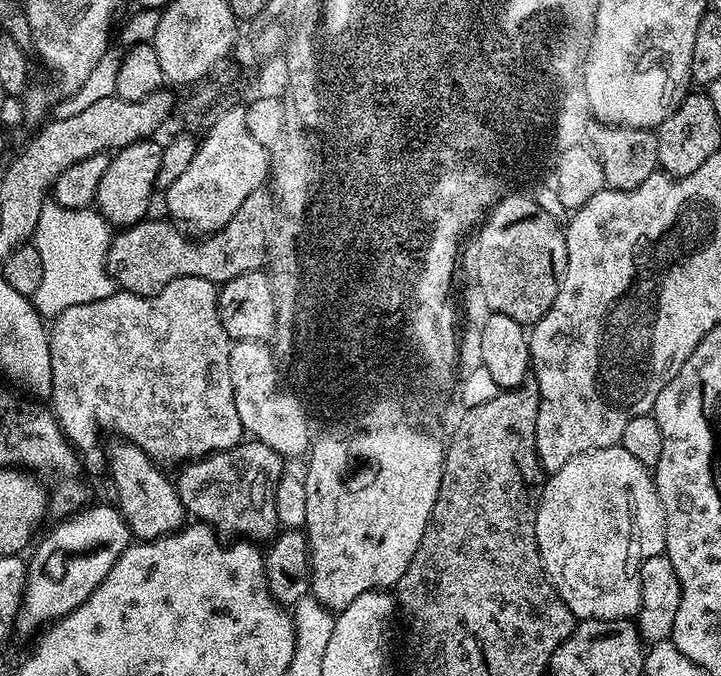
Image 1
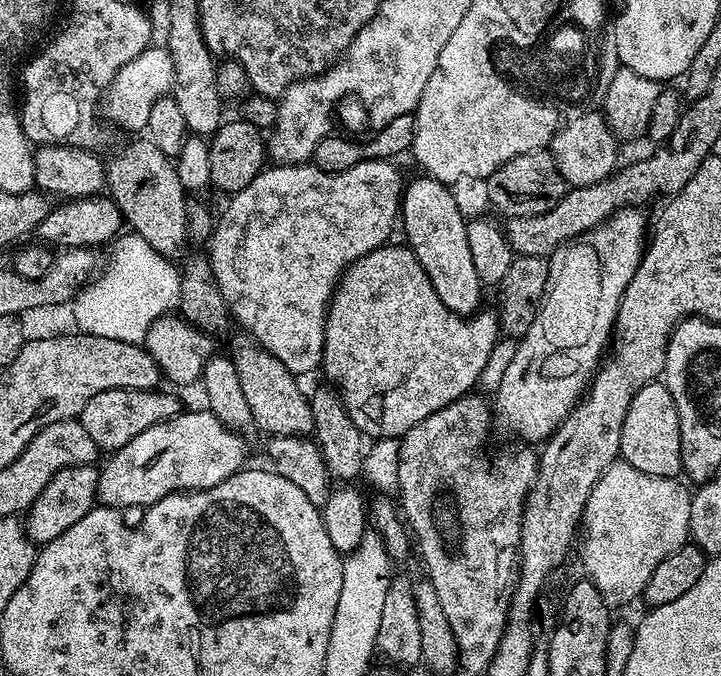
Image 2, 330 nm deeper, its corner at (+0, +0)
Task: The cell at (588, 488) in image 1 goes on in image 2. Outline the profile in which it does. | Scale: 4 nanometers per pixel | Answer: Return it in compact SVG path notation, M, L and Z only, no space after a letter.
M622 458L610 465L598 478L594 490L590 490L590 498L584 507L582 521L582 540L580 560L584 563L587 579L602 594L602 598L610 606L628 604L631 600L639 601L644 595L644 588L650 582L650 574L658 570L658 566L674 550L690 540L690 502L692 492L680 485L676 478L658 478L650 474L642 474L642 470L634 470Z

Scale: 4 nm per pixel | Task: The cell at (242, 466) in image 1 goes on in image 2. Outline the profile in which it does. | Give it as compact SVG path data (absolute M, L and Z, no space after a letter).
M125 388L102 390L102 394L94 394L94 398L90 398L90 402L86 402L78 419L86 430L86 434L90 434L90 438L94 438L97 449L104 451L105 448L105 453L111 454L122 446L126 446L126 442L130 442L130 438L138 438L138 434L142 434L142 430L146 430L158 422L166 422L182 411L179 398L164 391L147 392L146 390L126 390Z

